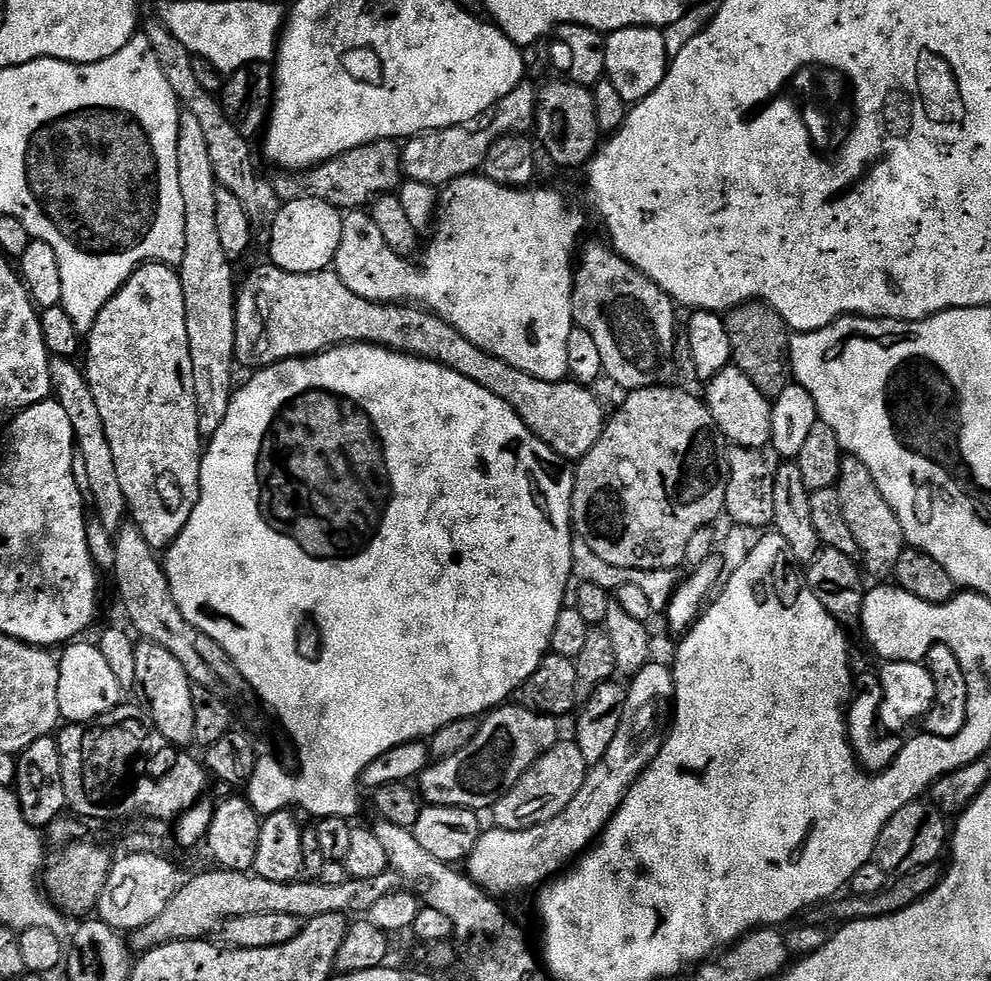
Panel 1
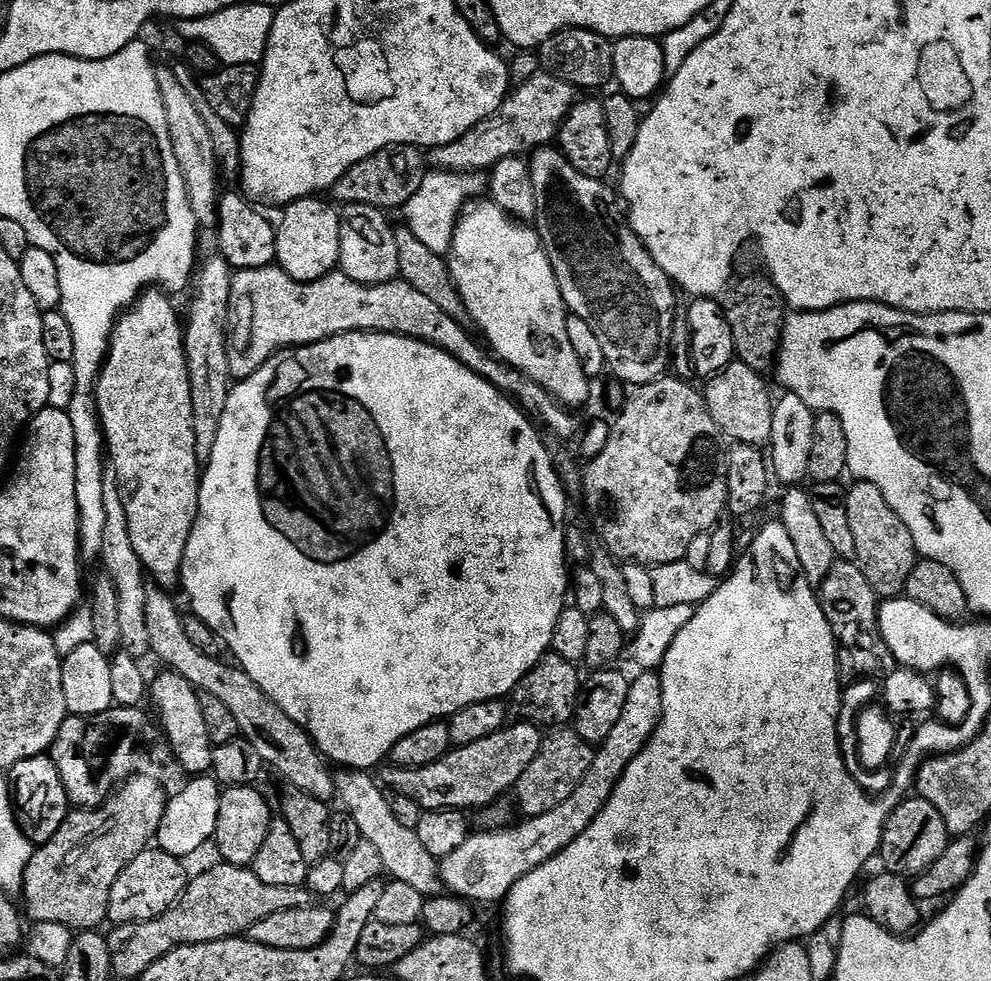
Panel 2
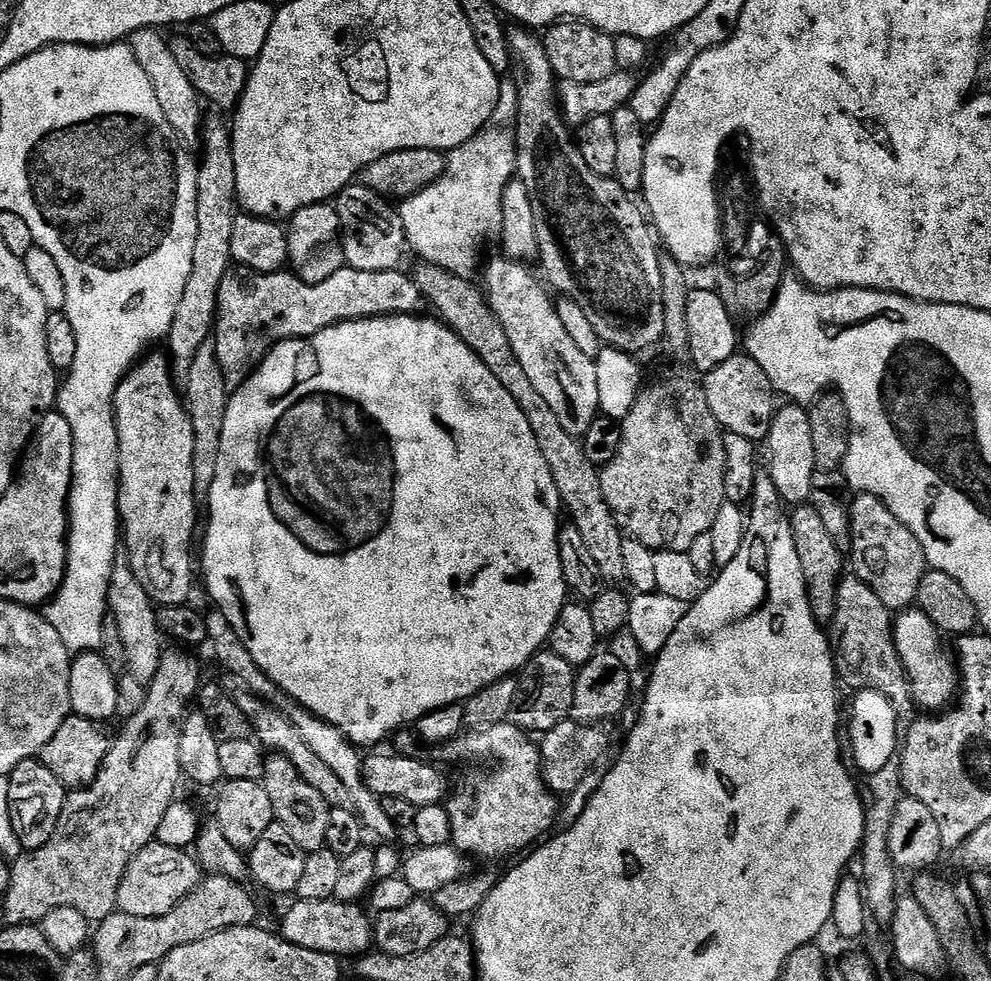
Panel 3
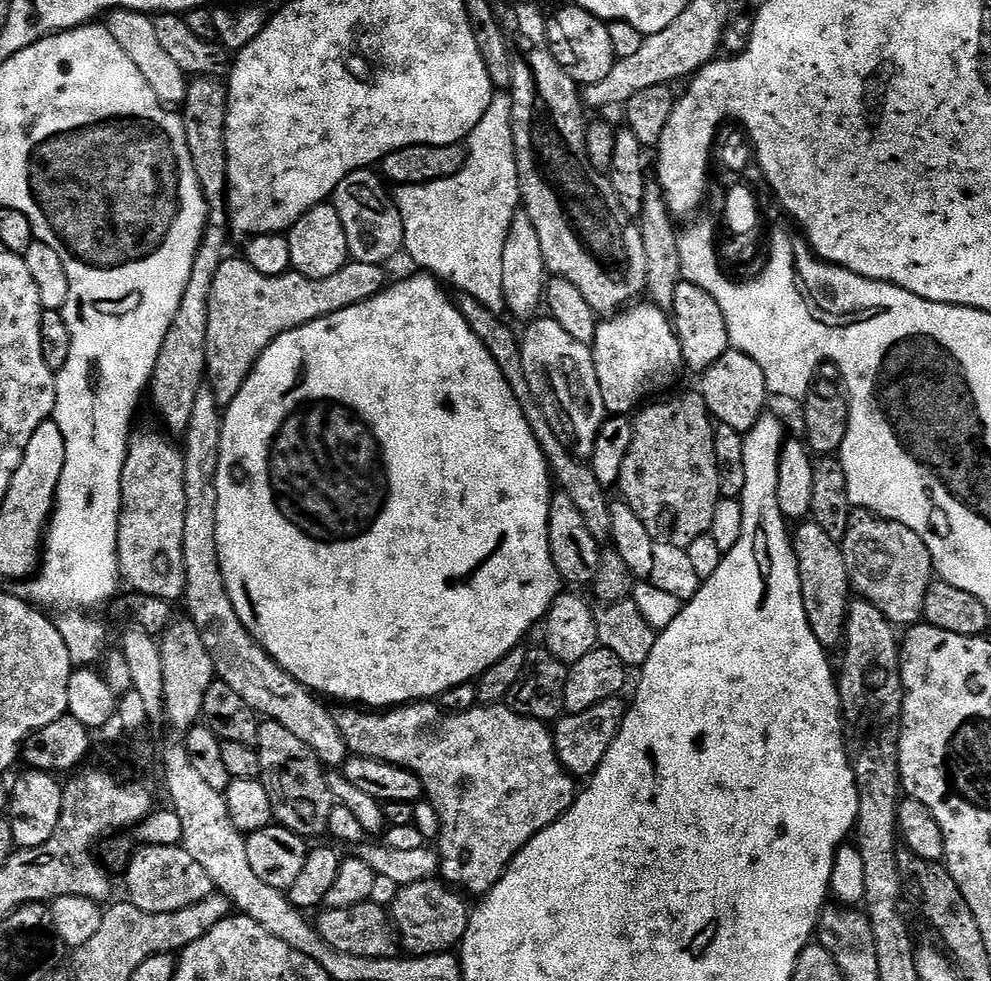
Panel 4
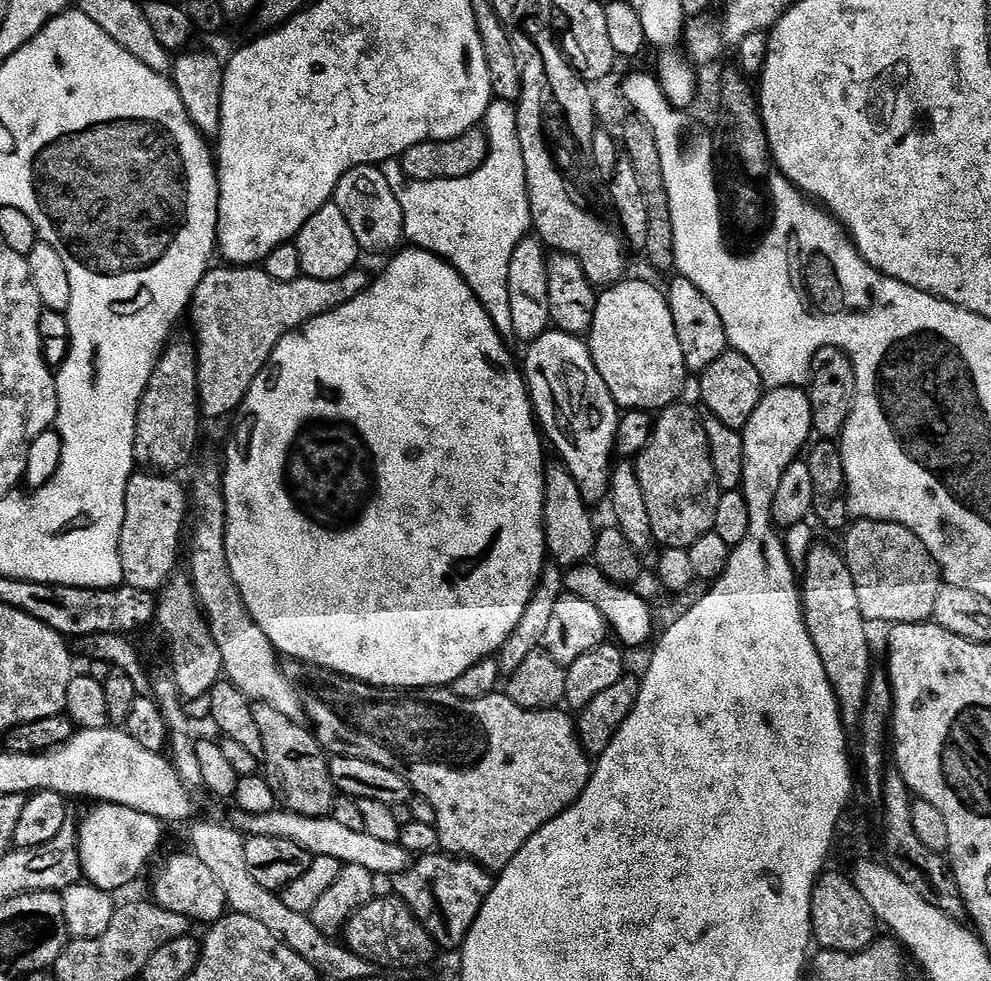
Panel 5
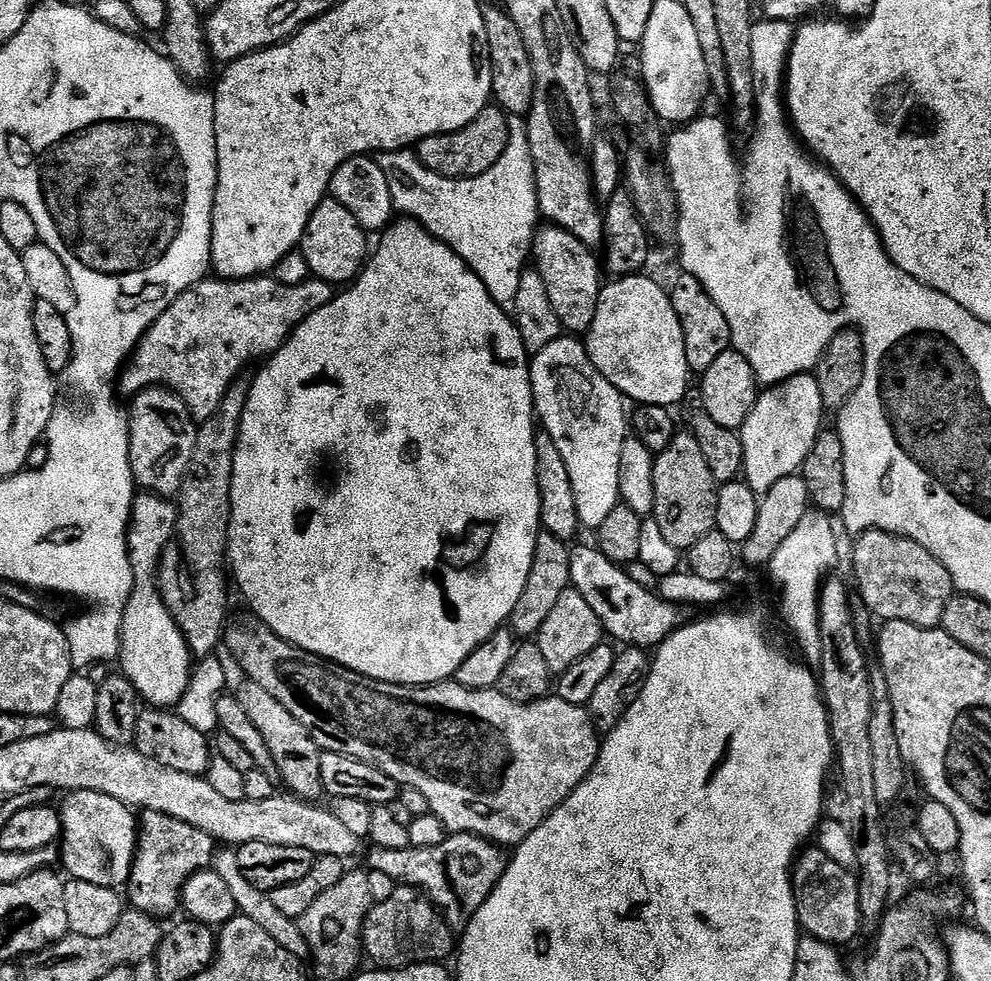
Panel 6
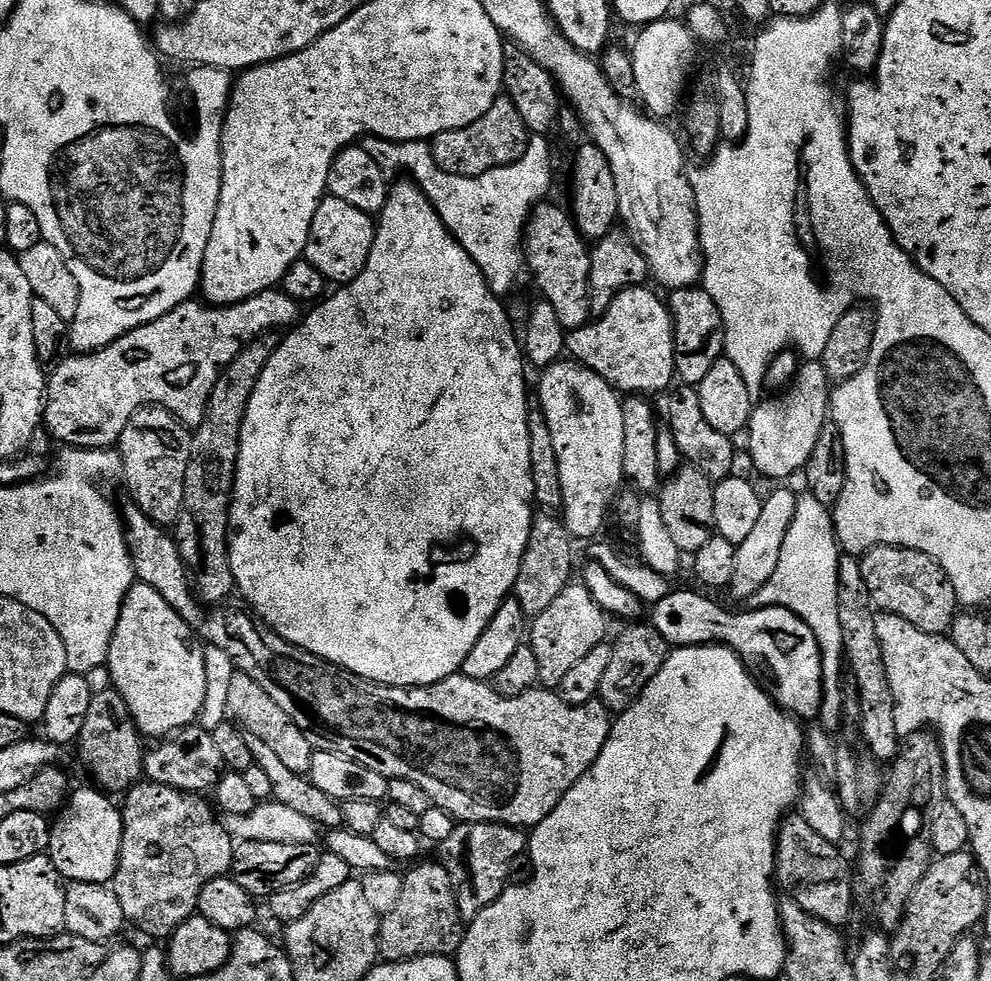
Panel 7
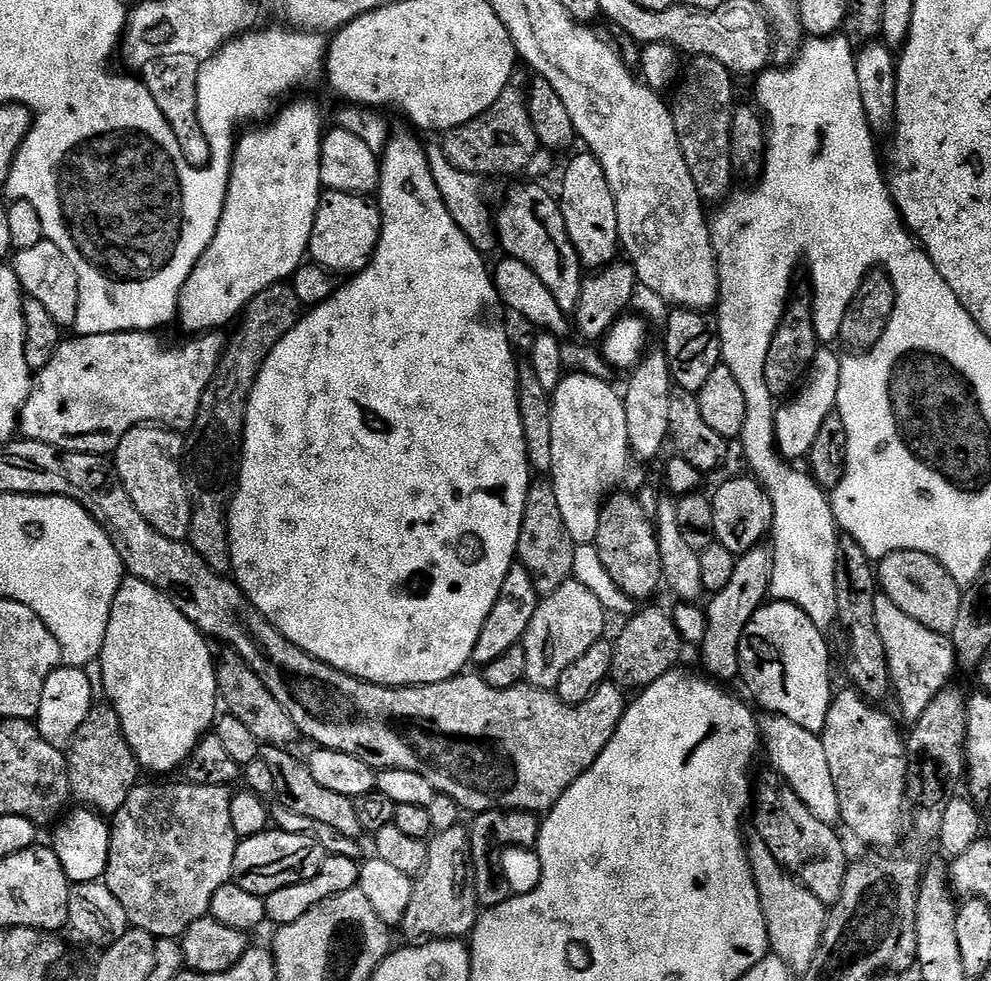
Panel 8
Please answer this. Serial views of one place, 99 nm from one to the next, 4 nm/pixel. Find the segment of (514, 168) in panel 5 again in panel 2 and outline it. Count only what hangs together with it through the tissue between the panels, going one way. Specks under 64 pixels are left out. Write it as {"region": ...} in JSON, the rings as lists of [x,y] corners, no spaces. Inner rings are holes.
{"region":[[[429,171],[422,186],[418,186],[418,194],[414,194],[414,198],[410,198],[410,202],[403,206],[403,223],[427,249],[444,256],[451,246],[452,235],[464,204],[483,197],[485,192],[486,180],[483,175],[474,172]]]}

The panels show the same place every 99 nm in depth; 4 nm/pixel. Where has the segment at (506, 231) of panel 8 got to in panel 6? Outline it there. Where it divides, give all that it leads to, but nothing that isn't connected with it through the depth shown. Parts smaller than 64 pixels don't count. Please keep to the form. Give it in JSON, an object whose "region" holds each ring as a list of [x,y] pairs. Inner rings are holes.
{"region":[[[544,226],[532,241],[530,256],[534,261],[534,270],[542,274],[542,282],[546,282],[546,294],[550,294],[550,302],[554,302],[561,329],[568,334],[587,333],[595,320],[602,289],[602,264],[597,253],[578,242],[574,234],[555,226]]]}

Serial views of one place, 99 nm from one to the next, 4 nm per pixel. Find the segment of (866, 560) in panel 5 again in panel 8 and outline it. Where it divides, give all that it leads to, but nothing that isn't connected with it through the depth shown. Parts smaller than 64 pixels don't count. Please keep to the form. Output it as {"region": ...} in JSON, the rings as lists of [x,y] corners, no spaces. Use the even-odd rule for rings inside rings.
{"region":[[[918,550],[890,552],[878,561],[878,588],[883,595],[889,596],[904,614],[910,614],[914,622],[922,622],[926,630],[951,637],[958,622],[958,610],[962,606],[964,592],[952,575],[930,554]]]}

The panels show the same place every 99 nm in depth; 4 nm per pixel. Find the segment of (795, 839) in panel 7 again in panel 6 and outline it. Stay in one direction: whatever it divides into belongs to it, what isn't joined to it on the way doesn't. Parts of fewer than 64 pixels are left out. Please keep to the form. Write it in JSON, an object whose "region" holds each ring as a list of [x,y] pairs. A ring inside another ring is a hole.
{"region":[[[808,846],[797,855],[792,870],[792,889],[800,927],[807,935],[827,944],[845,946],[862,929],[860,881],[849,869],[838,866],[818,846]]]}

